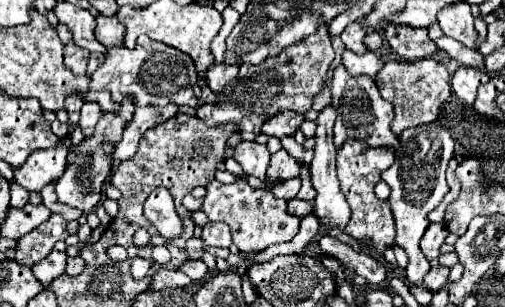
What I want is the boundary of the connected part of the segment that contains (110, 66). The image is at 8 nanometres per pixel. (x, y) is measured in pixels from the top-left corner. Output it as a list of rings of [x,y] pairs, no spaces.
[[[139,36],[137,46],[129,50],[125,46],[109,48],[103,66],[99,66],[91,76],[91,90],[107,88],[111,92],[111,98],[115,102],[131,98],[135,106],[147,106],[147,104],[187,104],[193,108],[199,108],[193,86],[197,84],[197,70],[191,56],[185,52],[153,42],[149,36]]]

